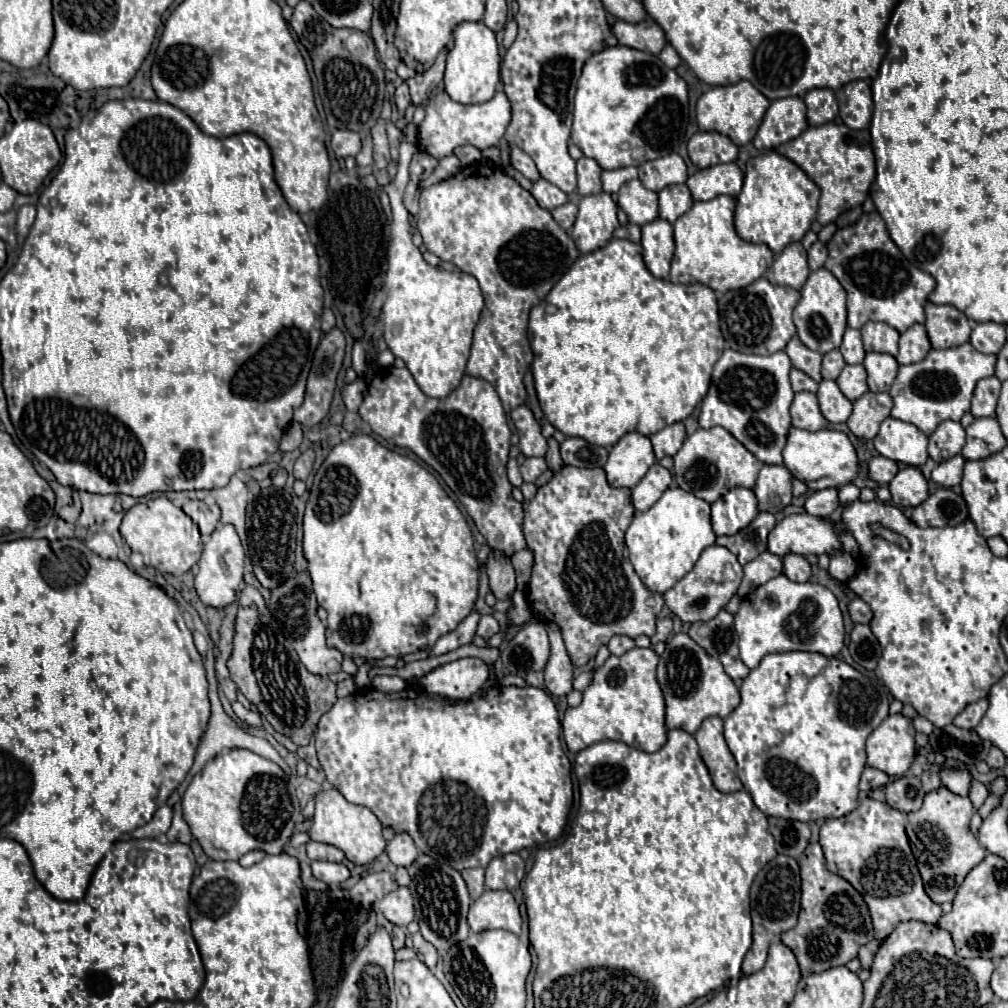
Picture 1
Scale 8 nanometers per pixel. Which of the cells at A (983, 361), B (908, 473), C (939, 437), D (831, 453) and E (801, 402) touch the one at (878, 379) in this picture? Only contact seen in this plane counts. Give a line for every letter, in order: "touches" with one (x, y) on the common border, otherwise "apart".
A: touches (894, 379)
B: apart
C: apart
D: apart
E: apart

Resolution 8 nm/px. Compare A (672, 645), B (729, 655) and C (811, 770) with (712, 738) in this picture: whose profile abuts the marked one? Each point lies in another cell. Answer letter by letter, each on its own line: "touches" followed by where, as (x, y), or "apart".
A: touches (705, 719)
B: apart
C: touches (732, 754)

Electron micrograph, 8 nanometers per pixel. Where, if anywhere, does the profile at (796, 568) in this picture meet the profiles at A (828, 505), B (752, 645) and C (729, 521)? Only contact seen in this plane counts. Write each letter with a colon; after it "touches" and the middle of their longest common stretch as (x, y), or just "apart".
A: apart
B: touches (793, 580)
C: apart

